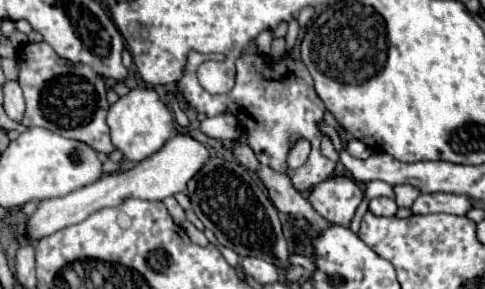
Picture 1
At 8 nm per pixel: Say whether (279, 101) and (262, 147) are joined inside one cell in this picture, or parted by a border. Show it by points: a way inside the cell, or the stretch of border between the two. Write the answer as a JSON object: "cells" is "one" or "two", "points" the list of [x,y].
{"cells":"one","points":[[269,123]]}

